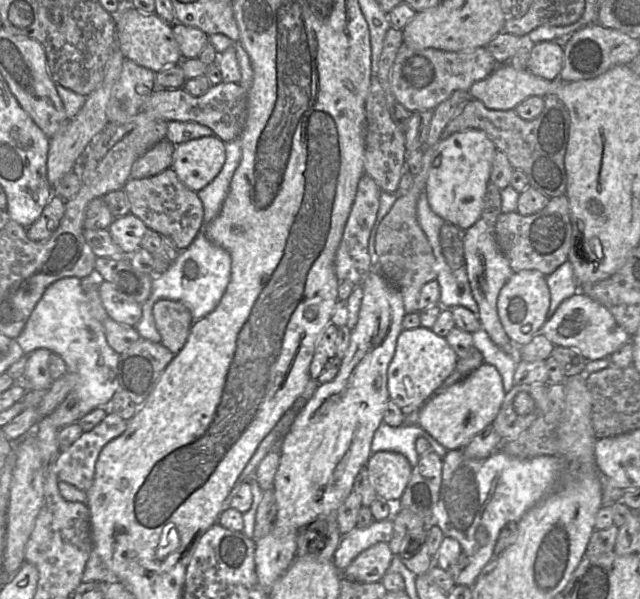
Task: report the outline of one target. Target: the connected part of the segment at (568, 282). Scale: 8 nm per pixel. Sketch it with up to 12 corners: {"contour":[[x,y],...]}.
{"contour":[[566,260],[546,277],[551,303],[547,318],[580,290]]}

